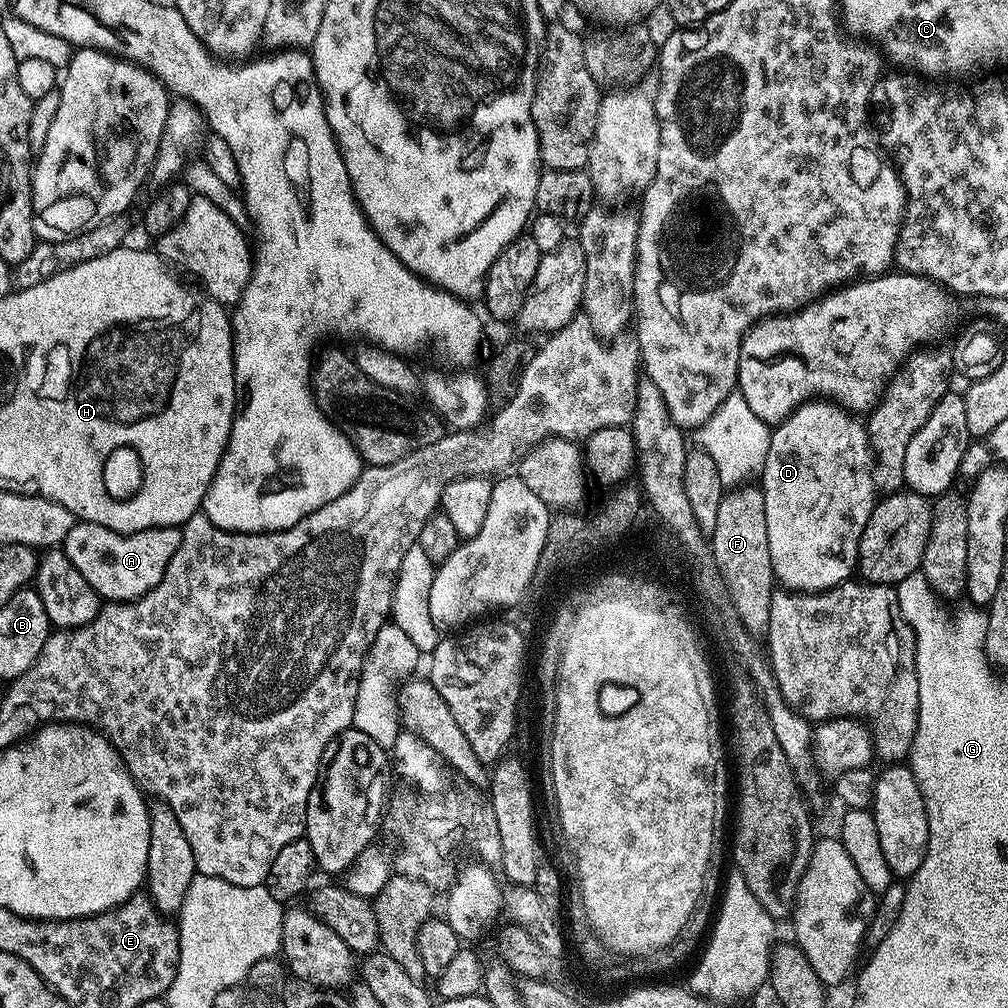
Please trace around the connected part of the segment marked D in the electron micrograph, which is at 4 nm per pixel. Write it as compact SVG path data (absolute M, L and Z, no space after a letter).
M813 398L807 404L801 404L780 424L772 428L772 441L770 442L770 454L766 454L766 462L762 473L762 487L764 489L764 501L766 502L766 539L770 542L770 566L772 575L780 580L785 589L794 592L827 592L829 588L837 588L839 584L851 581L858 565L858 546L862 542L862 534L870 522L872 513L876 511L878 495L878 480L874 475L874 455L872 446L868 441L868 429L865 421L859 415L853 414L847 408L827 399Z

